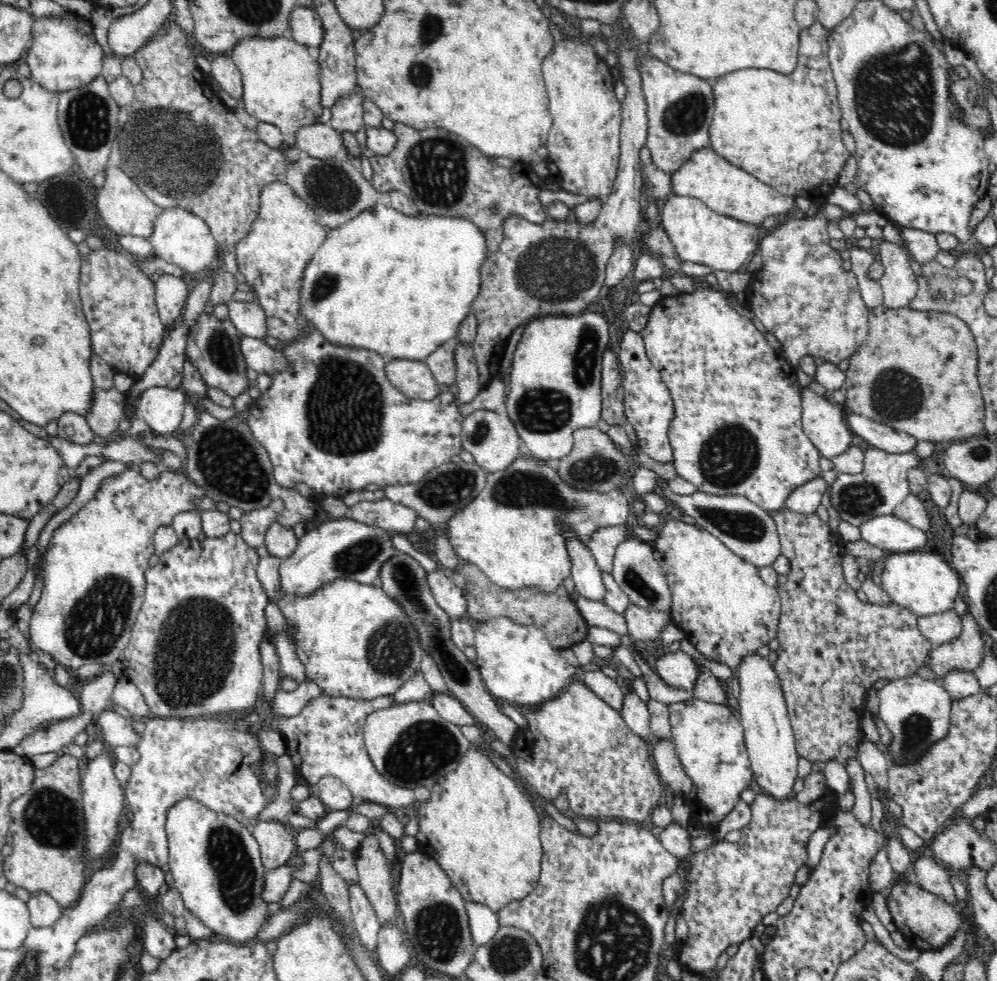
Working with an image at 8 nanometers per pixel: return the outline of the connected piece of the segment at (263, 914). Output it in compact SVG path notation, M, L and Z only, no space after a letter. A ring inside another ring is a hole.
M194 799L175 803L167 813L164 829L168 839L168 864L165 871L171 885L182 895L185 907L210 928L214 939L215 936L217 939L231 938L242 945L258 941L258 930L262 930L266 920L270 920L270 903L266 903L262 897L268 871L262 863L260 847L250 830L239 820L210 811Z

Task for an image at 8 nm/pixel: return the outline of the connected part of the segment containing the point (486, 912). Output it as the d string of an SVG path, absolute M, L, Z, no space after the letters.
M465 902L465 909L475 948L482 944L490 944L501 926L498 922L498 915L487 906L476 902Z

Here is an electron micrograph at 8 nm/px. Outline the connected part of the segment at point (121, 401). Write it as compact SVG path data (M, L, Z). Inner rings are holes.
M116 389L98 390L93 393L93 406L86 414L87 423L102 438L116 432L118 424L124 419L125 394Z

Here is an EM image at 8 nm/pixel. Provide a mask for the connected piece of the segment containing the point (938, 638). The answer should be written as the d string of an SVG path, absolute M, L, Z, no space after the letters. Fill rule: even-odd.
M946 610L940 614L917 617L920 632L934 646L952 642L956 636L962 634L962 619L953 610Z

